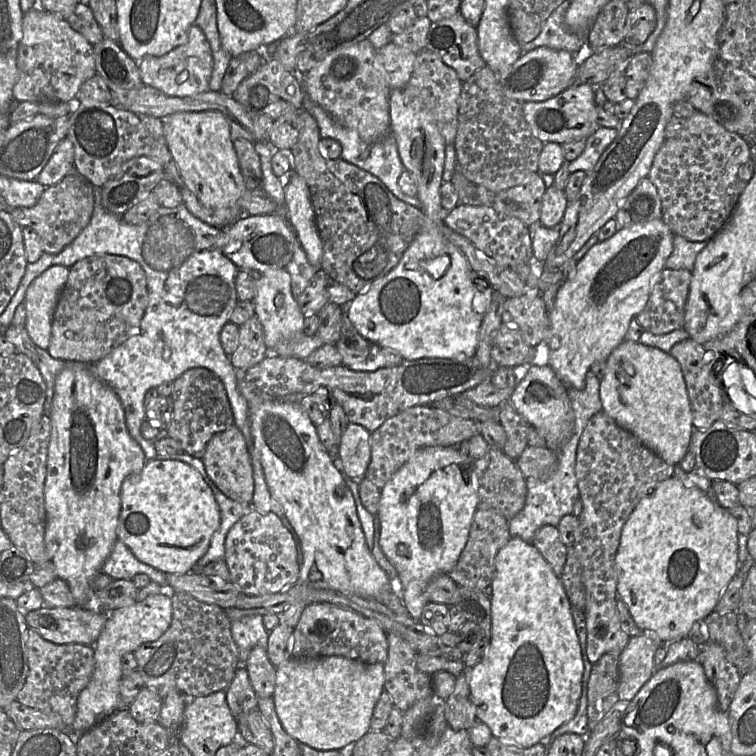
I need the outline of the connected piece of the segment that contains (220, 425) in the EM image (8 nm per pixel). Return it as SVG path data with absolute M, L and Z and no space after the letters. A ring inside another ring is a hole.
M192 368L173 383L173 410L166 426L167 436L178 441L184 453L202 459L212 437L234 424L225 387L218 376L207 368Z

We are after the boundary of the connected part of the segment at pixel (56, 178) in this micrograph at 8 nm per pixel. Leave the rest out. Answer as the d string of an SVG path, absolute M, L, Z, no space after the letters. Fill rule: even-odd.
M66 137L59 143L35 181L47 188L59 183L70 172L75 172L74 148Z

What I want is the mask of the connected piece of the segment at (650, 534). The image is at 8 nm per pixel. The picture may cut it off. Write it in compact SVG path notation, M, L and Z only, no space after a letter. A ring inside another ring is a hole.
M672 476L649 490L622 528L615 557L618 596L642 631L652 631L664 644L670 644L688 636L695 622L715 611L722 592L737 573L737 561L737 521L729 509L714 504L698 487L686 487Z

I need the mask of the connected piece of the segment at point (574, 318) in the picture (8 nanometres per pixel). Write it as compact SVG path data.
M662 219L634 224L619 229L611 238L598 241L577 262L571 279L560 286L553 309L548 312L549 366L567 387L583 389L591 365L606 360L610 353L626 340L630 322L644 309L652 288L673 251L674 234Z

